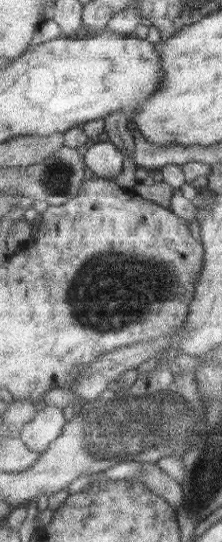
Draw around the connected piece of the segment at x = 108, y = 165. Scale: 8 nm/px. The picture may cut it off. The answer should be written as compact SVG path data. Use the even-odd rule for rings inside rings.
M103 138L89 147L86 162L97 176L115 178L123 174L127 156L113 141Z

